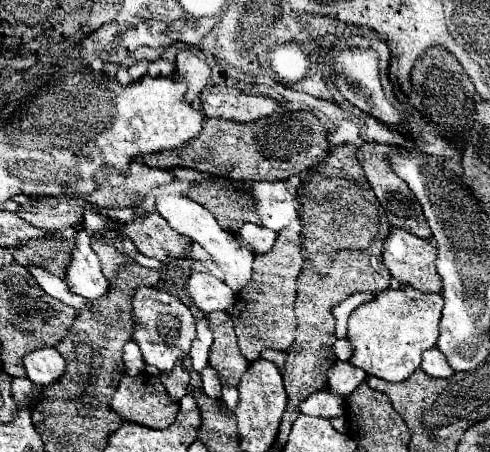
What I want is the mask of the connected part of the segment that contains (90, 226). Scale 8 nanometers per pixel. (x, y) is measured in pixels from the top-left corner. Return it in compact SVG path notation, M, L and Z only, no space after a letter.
M90 204L85 205L83 221L86 228L84 230L87 230L91 235L93 232L100 231L107 224L107 218L99 216L97 209L93 208Z

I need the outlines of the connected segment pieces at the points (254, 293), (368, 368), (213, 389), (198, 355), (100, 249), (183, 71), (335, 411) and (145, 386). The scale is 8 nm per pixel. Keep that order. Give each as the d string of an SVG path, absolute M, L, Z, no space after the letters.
M293 230L279 232L275 246L261 256L255 256L253 276L247 282L247 288L237 296L237 304L229 310L229 316L235 326L235 334L239 340L241 354L253 362L261 356L265 348L287 350L293 344L297 318L293 312L293 304L297 298L297 278L303 270L301 256L301 238Z
M399 286L399 290L383 290L373 302L367 302L353 310L349 316L347 338L355 352L351 364L365 370L369 376L377 376L387 382L407 380L421 364L421 354L435 346L439 338L439 318L443 308L441 294L425 294L411 286Z
M205 368L201 372L201 378L203 378L203 390L209 398L221 398L221 382L219 382L219 374L215 374L213 368Z
M197 320L197 336L195 336L193 346L191 346L191 350L189 350L193 368L195 368L197 372L201 372L201 370L207 366L211 344L213 344L213 332L211 332L209 324L207 324L205 320Z
M91 238L91 247L101 262L101 270L105 278L113 278L117 274L117 268L121 264L127 264L129 260L113 246L107 245L95 238Z
M181 50L175 62L177 62L177 74L189 82L187 102L193 102L205 86L211 86L211 68L191 50Z
M323 390L323 392L315 392L307 400L303 400L299 404L299 412L331 420L337 416L343 416L345 408L343 408L343 398L337 392Z
M147 372L139 374L139 376L129 376L125 374L119 382L119 388L111 400L111 408L127 422L135 422L147 428L157 428L163 430L167 426L173 424L177 412L179 412L179 402L171 400L171 396L167 396L167 390L163 388L161 376L149 376Z

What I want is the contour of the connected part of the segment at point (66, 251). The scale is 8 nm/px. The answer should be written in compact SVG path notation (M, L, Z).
M35 238L25 240L21 246L15 248L13 258L21 266L41 266L51 274L63 278L67 264L71 262L73 244L63 238Z

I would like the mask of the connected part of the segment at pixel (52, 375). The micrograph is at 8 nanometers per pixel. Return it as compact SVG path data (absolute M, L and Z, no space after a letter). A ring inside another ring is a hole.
M39 348L39 350L33 350L29 352L25 358L23 358L23 364L25 364L25 376L31 380L33 384L33 406L37 406L43 396L45 396L45 388L59 382L59 378L65 374L65 360L63 356L55 350L55 348Z

